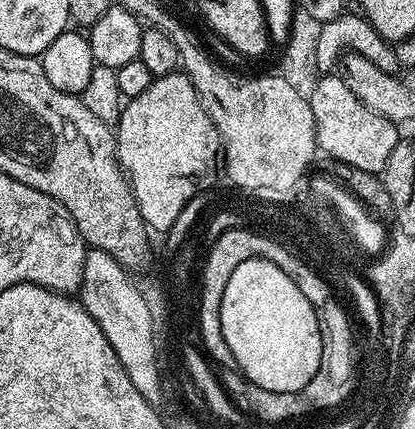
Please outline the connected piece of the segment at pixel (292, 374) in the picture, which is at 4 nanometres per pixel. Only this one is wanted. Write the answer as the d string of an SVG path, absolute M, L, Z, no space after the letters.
M248 259L231 273L222 296L221 326L239 373L270 392L298 392L318 372L323 352L318 316L294 280L268 259Z

